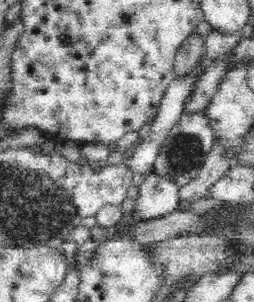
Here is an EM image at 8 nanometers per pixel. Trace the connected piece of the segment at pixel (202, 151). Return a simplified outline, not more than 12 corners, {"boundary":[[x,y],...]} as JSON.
{"boundary":[[202,111],[184,112],[152,171],[179,188],[199,176],[214,133]]}

